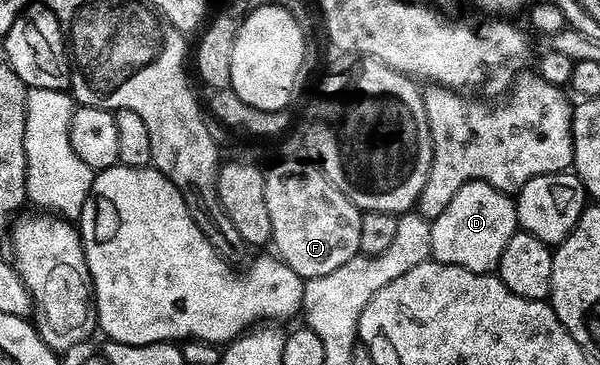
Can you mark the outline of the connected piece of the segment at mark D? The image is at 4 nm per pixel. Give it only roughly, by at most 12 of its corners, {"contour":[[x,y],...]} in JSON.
{"contour":[[476,179],[432,220],[431,255],[489,273],[516,202]]}

